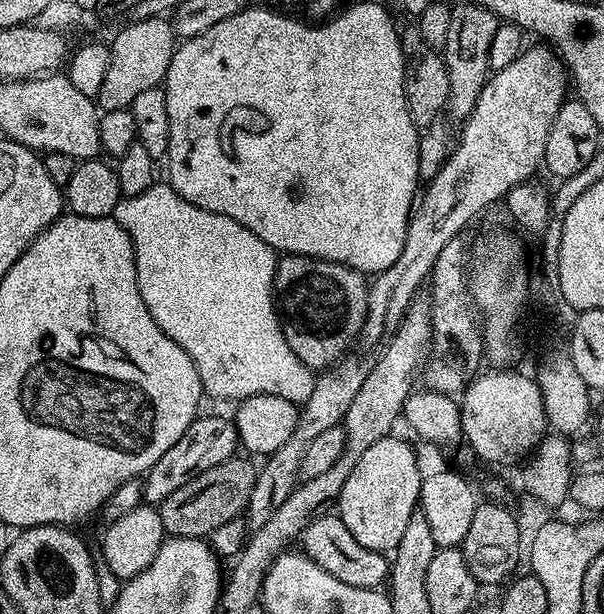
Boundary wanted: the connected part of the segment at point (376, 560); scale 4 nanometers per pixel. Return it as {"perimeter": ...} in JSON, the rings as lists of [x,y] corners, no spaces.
{"perimeter":[[[318,515],[312,523],[305,528],[305,532],[299,538],[300,548],[312,561],[319,563],[327,575],[335,575],[343,583],[351,587],[363,587],[364,589],[375,589],[386,584],[391,561],[388,556],[379,551],[371,551],[371,547],[363,547],[351,531],[347,531],[347,523],[339,515],[325,517]]]}

